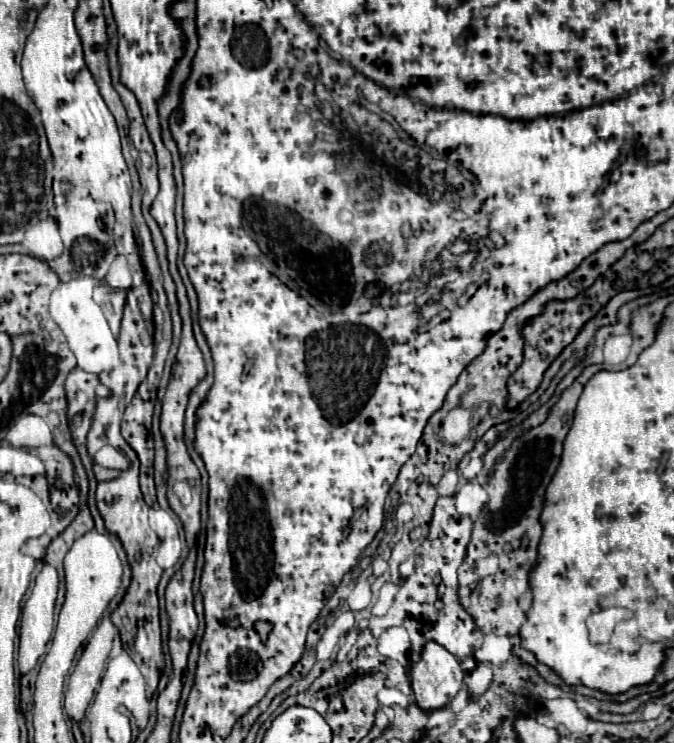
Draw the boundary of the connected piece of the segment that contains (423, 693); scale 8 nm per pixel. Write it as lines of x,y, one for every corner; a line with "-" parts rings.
436,641
424,645
420,661
410,665
412,689
422,709
446,707
464,685
460,661

